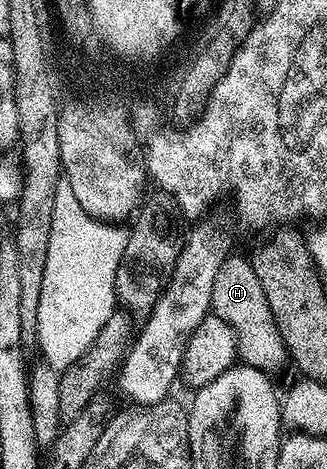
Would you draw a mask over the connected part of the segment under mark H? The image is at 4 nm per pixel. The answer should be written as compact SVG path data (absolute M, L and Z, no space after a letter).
M233 253L228 256L226 261L222 261L222 269L218 269L218 277L214 277L212 308L213 314L225 320L232 328L237 356L245 366L253 367L265 373L280 371L284 366L289 366L288 350L282 341L282 333L274 321L274 313L270 309L270 301L266 297L266 289L262 289L261 279L252 268L251 262L247 258L243 259L239 253Z

